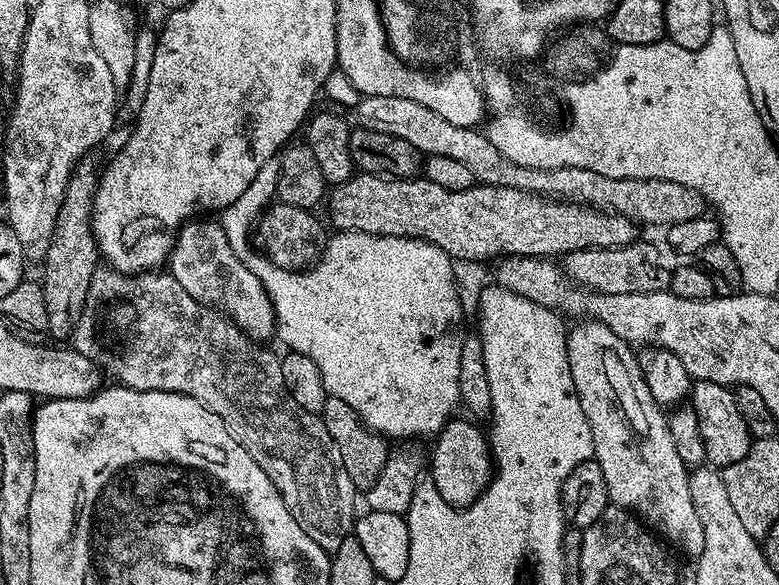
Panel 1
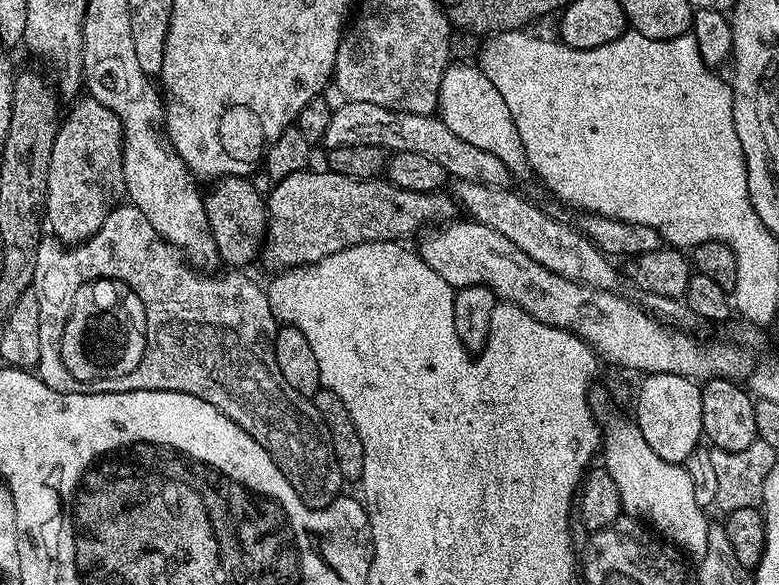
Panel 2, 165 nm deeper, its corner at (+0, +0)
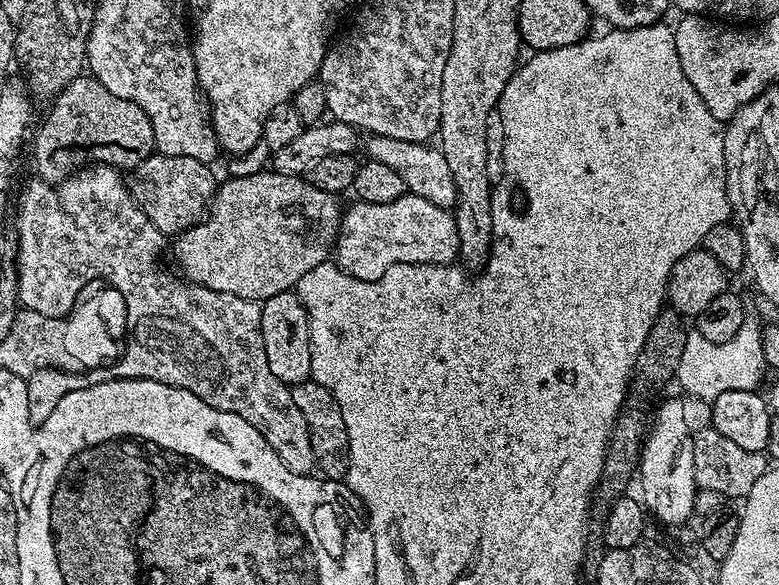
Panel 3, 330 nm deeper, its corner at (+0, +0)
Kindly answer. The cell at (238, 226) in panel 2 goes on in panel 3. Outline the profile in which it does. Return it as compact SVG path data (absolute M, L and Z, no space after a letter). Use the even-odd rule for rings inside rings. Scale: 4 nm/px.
M154 154L130 172L130 191L138 207L165 234L188 231L193 224L205 219L208 206L216 194L218 180L212 177L213 169L198 162L198 158L178 158Z

